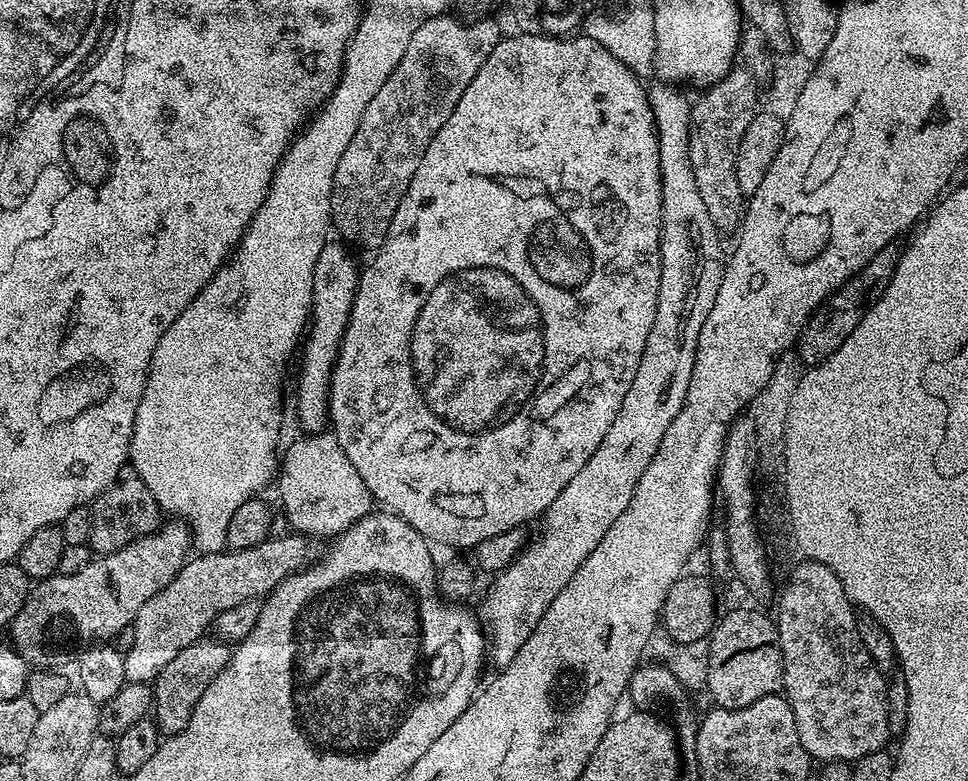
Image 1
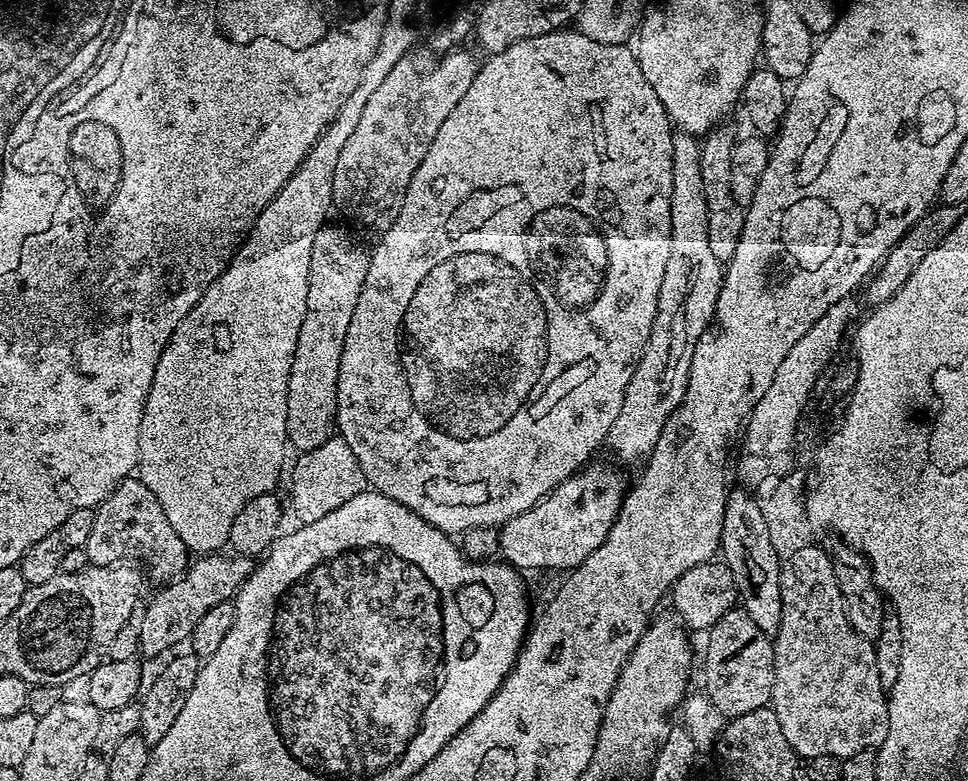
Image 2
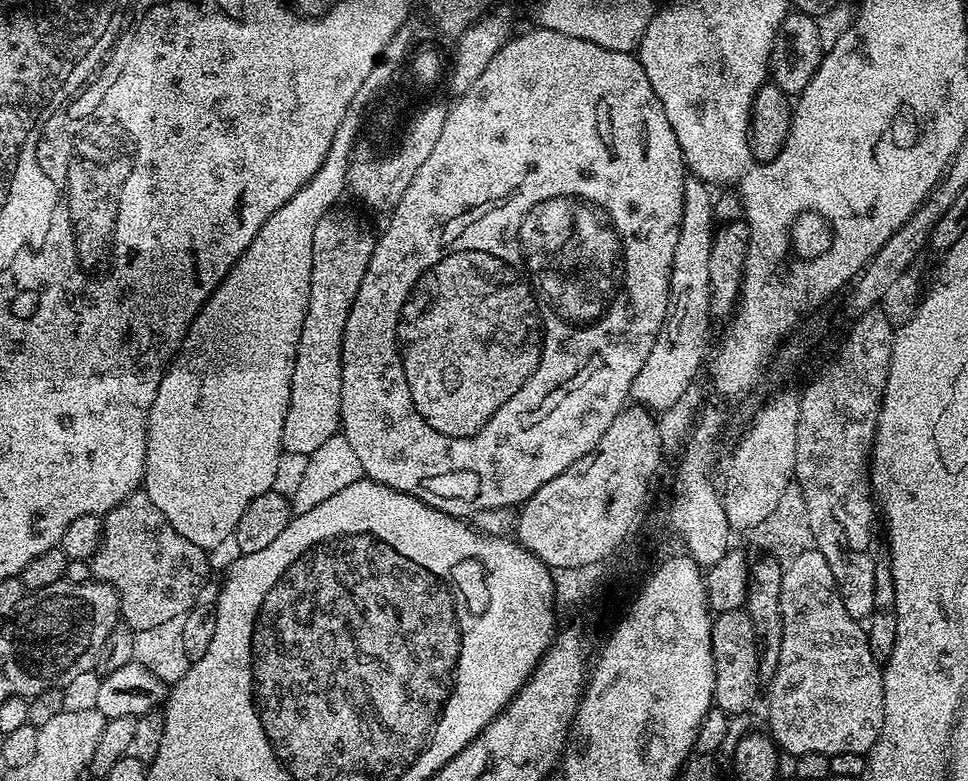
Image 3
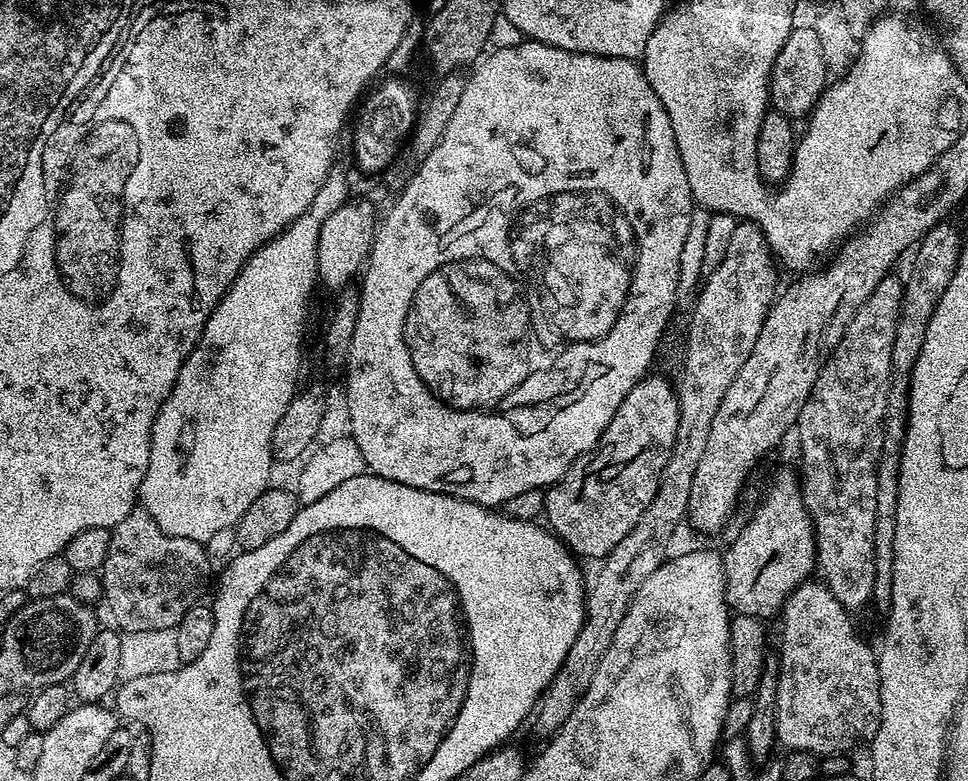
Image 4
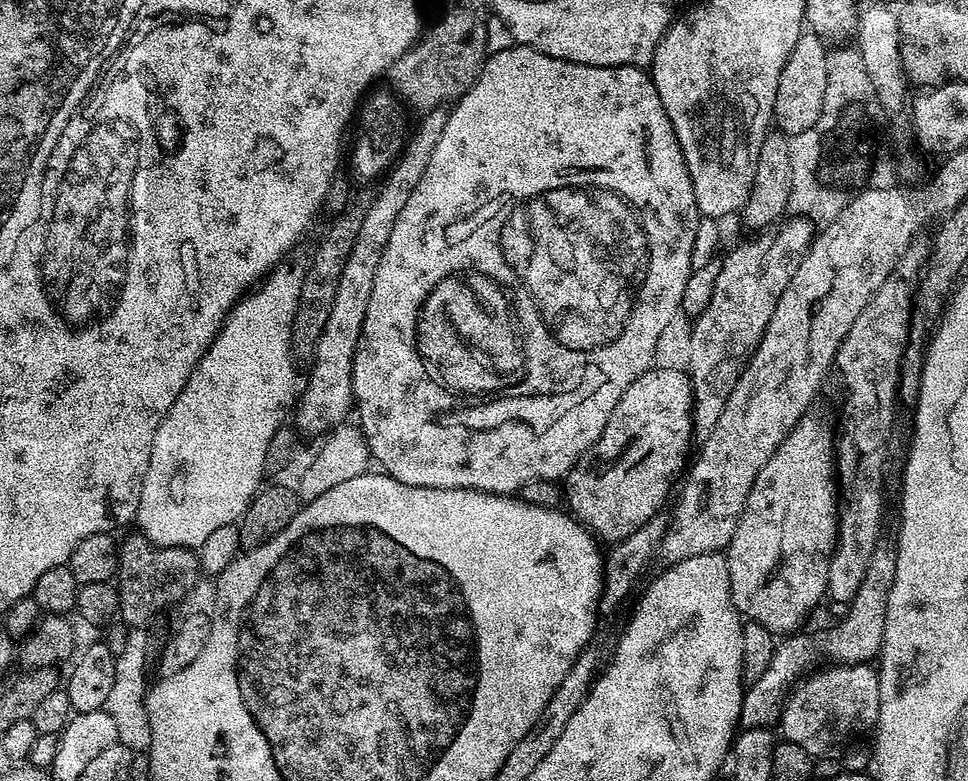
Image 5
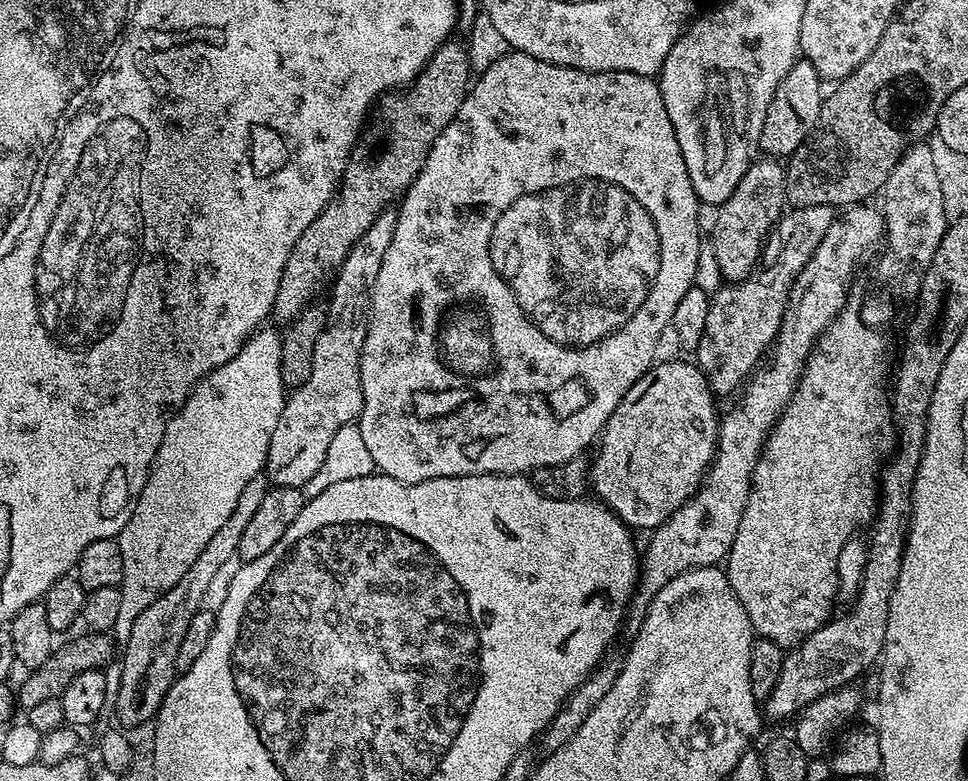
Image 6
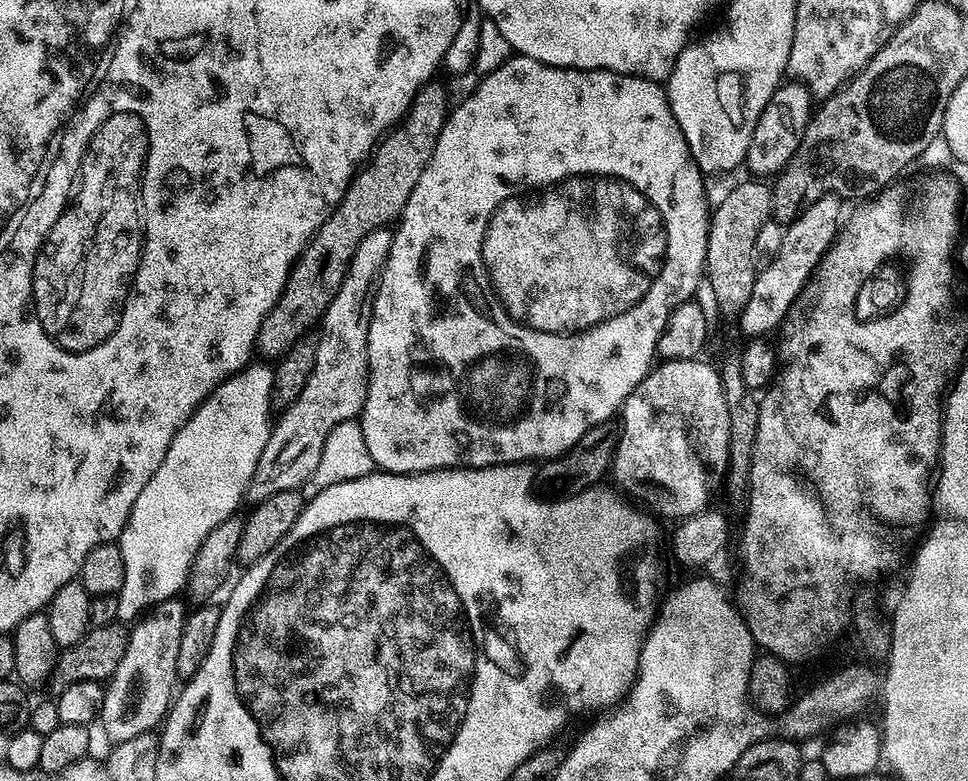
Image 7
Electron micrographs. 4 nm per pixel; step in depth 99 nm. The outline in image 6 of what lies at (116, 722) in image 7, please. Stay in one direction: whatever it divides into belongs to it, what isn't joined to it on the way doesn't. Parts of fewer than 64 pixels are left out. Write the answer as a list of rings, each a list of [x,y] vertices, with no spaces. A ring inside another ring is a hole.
[[[261,474],[246,482],[246,490],[238,498],[238,506],[234,506],[234,514],[222,522],[222,527],[206,542],[206,550],[194,558],[194,566],[182,574],[180,581],[170,590],[166,590],[138,618],[134,618],[130,638],[123,645],[124,662],[120,672],[118,692],[114,694],[114,708],[119,716],[131,726],[140,726],[151,721],[160,711],[161,702],[176,677],[176,659],[182,646],[182,638],[186,638],[186,630],[190,626],[190,618],[205,607],[204,595],[212,588],[216,575],[231,560],[237,559],[238,542],[242,538],[242,530],[250,523],[250,518],[258,511],[262,498],[266,498],[270,487],[267,475]]]

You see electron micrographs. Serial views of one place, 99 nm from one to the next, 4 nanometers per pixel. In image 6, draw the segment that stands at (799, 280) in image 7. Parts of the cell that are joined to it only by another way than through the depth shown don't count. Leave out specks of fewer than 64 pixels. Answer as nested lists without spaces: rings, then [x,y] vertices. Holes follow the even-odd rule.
[[[831,204],[785,211],[775,225],[774,235],[767,241],[766,255],[759,267],[744,280],[725,283],[712,296],[710,314],[706,314],[706,330],[702,330],[702,338],[694,350],[694,360],[717,397],[723,398],[732,391],[735,393],[775,344],[784,321],[784,311],[788,308],[792,283],[806,262],[810,262],[814,250],[818,250],[818,242],[826,238],[826,230],[830,230],[833,219]]]

